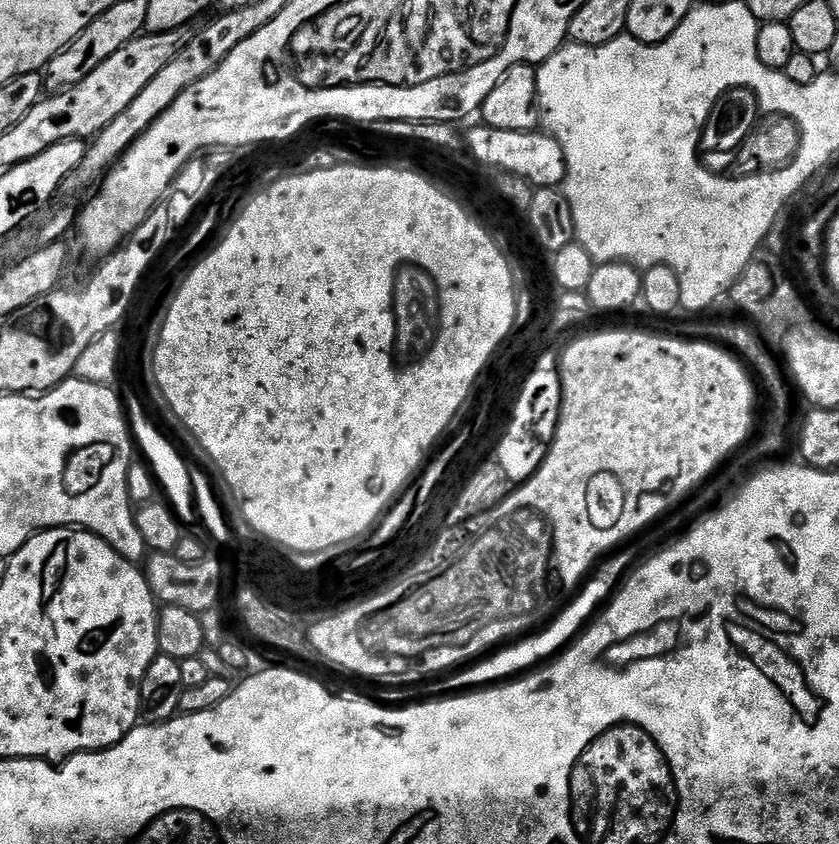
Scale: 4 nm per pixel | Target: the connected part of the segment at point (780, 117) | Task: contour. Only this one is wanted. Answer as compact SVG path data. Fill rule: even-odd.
M744 92L740 102L728 98L720 102L720 106L710 114L710 128L704 128L704 134L698 140L702 142L696 146L700 148L704 168L714 170L726 189L759 179L760 175L786 173L803 151L804 130L799 120L787 117L779 110L764 108L760 98ZM713 140L716 140L716 148L713 148Z

